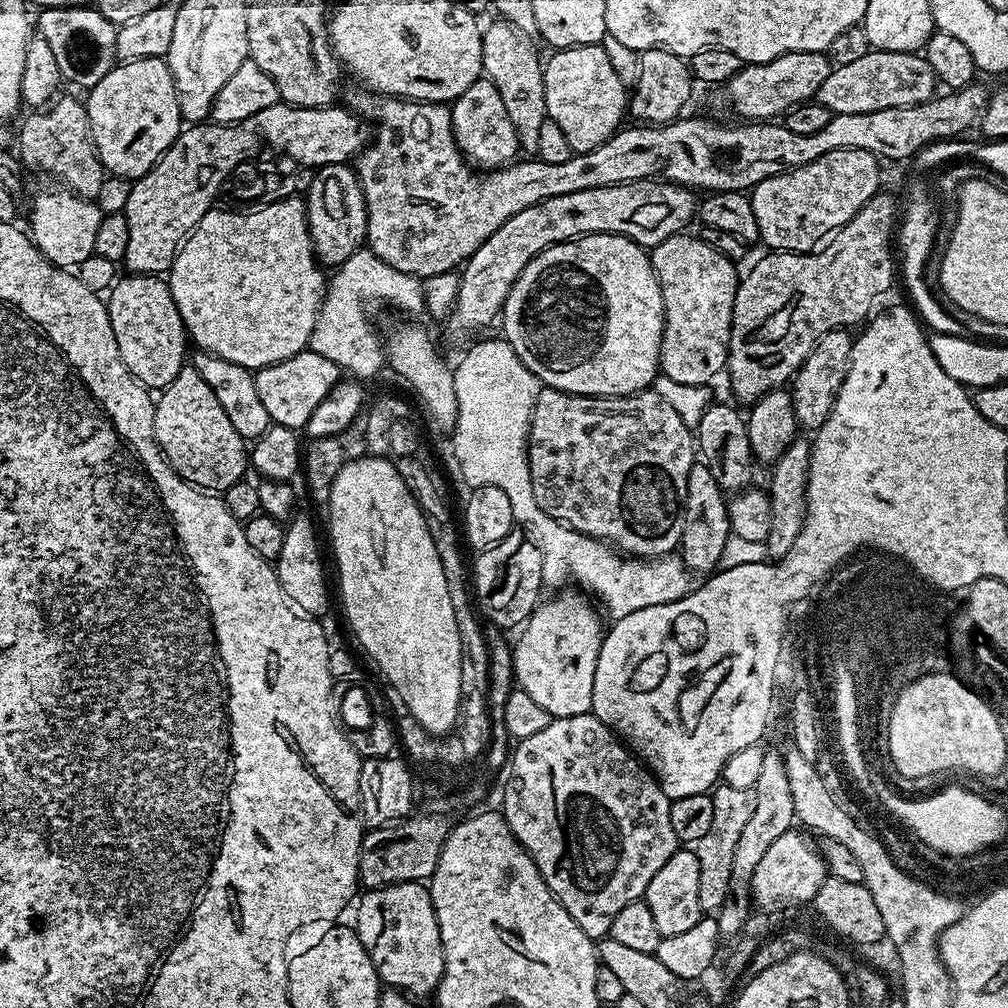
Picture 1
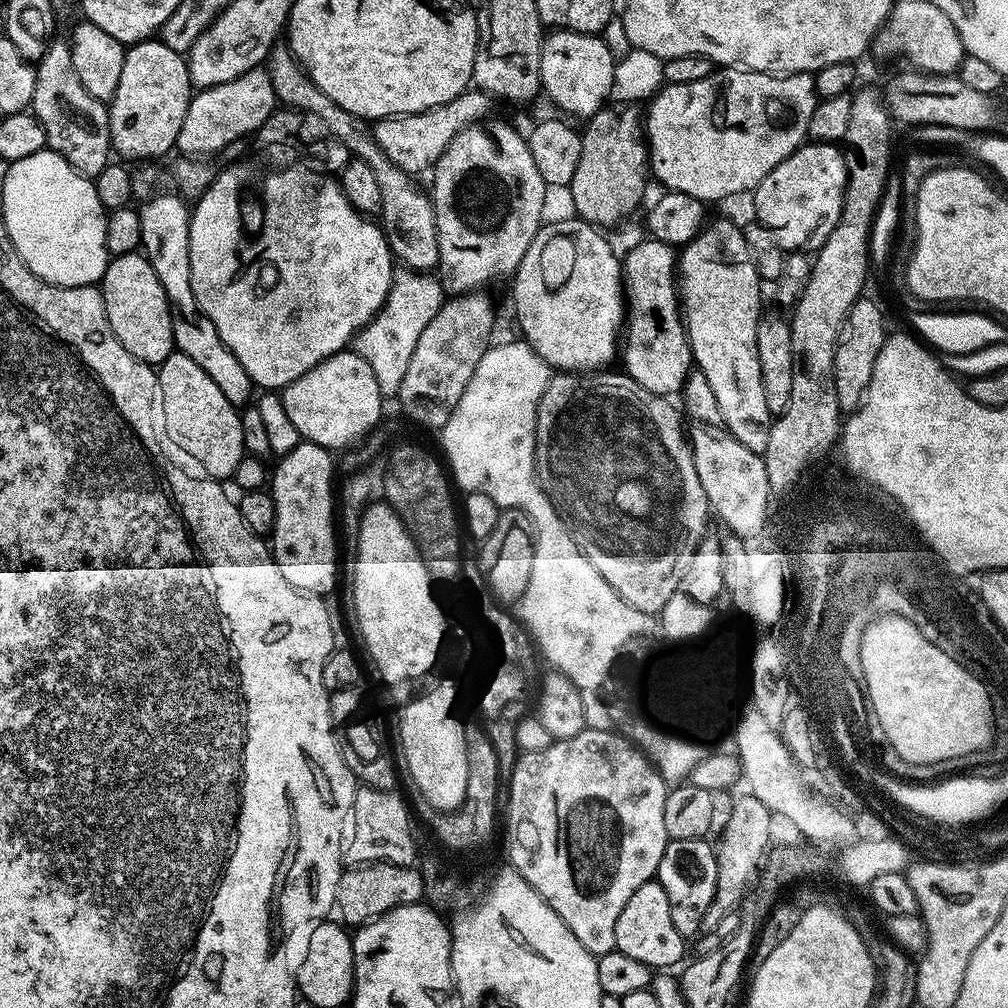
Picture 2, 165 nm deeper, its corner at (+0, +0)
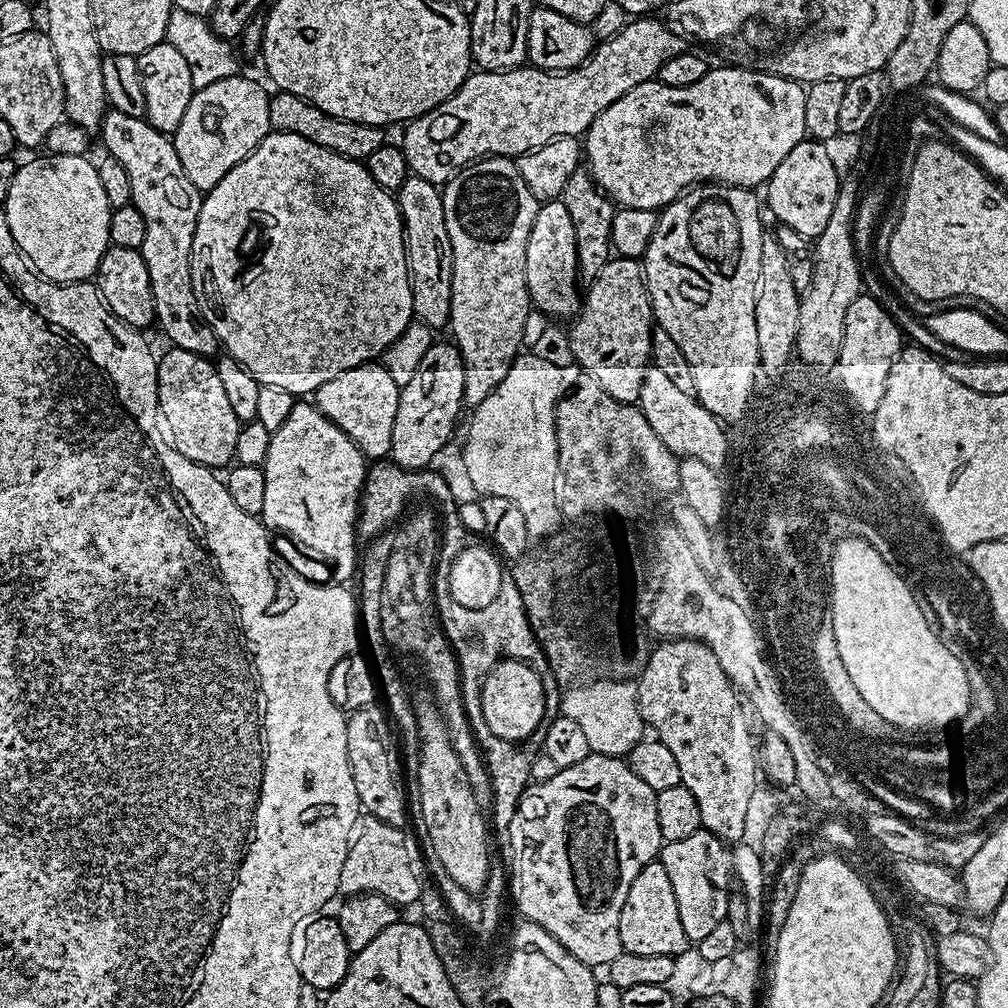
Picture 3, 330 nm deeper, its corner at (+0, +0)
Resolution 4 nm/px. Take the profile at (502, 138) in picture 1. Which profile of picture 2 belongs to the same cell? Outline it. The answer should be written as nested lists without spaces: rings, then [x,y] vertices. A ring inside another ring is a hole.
[[[490,120],[474,124],[464,131],[460,131],[455,136],[454,141],[443,152],[442,158],[433,167],[432,175],[434,180],[432,188],[430,187],[430,195],[432,204],[435,206],[436,225],[439,232],[439,262],[437,264],[438,279],[447,295],[467,295],[473,291],[479,291],[481,288],[487,287],[488,282],[492,282],[504,276],[511,277],[515,275],[521,264],[522,258],[525,257],[526,250],[529,249],[530,242],[533,241],[537,234],[537,230],[542,227],[544,218],[544,204],[546,202],[546,191],[548,185],[542,178],[542,174],[538,171],[538,166],[535,165],[534,158],[531,157],[530,148],[525,135],[521,134],[506,122],[500,120]]]

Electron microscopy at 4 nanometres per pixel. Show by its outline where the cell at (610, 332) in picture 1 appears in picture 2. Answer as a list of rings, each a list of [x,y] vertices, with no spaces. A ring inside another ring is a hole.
[[[579,218],[572,220],[556,220],[553,224],[545,223],[537,230],[533,241],[530,242],[529,249],[526,250],[525,257],[517,269],[512,284],[512,300],[516,303],[516,320],[520,323],[519,335],[524,343],[533,348],[540,357],[548,363],[549,369],[562,372],[595,372],[609,367],[612,359],[618,356],[618,341],[622,336],[622,329],[626,324],[626,297],[624,295],[624,281],[622,279],[622,260],[614,249],[608,245],[608,240],[601,229],[586,223]]]

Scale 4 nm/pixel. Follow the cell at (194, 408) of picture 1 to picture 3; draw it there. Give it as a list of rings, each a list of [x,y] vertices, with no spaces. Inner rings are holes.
[[[172,346],[169,347],[169,352],[159,357],[158,363],[156,365],[156,389],[158,390],[158,416],[162,421],[164,419],[164,424],[162,423],[163,431],[166,433],[167,439],[170,441],[171,446],[174,450],[178,450],[178,454],[182,454],[186,458],[190,458],[196,464],[205,464],[207,468],[213,470],[220,470],[223,464],[225,466],[231,465],[233,463],[236,447],[238,446],[238,434],[242,427],[242,423],[238,418],[235,417],[233,407],[230,406],[229,399],[226,398],[225,387],[222,386],[222,380],[224,378],[220,372],[216,373],[216,368],[212,365],[213,361],[207,356],[199,356],[194,354],[190,350],[182,350],[181,348]]]

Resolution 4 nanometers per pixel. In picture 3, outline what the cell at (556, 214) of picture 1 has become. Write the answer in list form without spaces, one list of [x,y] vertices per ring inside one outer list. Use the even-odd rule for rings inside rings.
[[[434,342],[426,350],[414,378],[400,390],[390,453],[394,463],[407,470],[426,468],[430,458],[452,439],[458,427],[456,419],[466,408],[463,398],[465,379],[462,354],[454,343]]]

